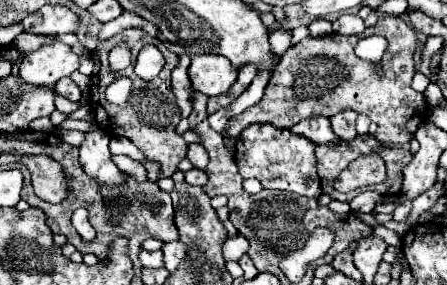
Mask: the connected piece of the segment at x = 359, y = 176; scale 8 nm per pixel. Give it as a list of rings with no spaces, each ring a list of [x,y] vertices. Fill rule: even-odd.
[[[378,154],[360,156],[348,164],[348,168],[334,180],[334,188],[338,192],[352,192],[372,184],[380,184],[386,178],[384,160]]]

